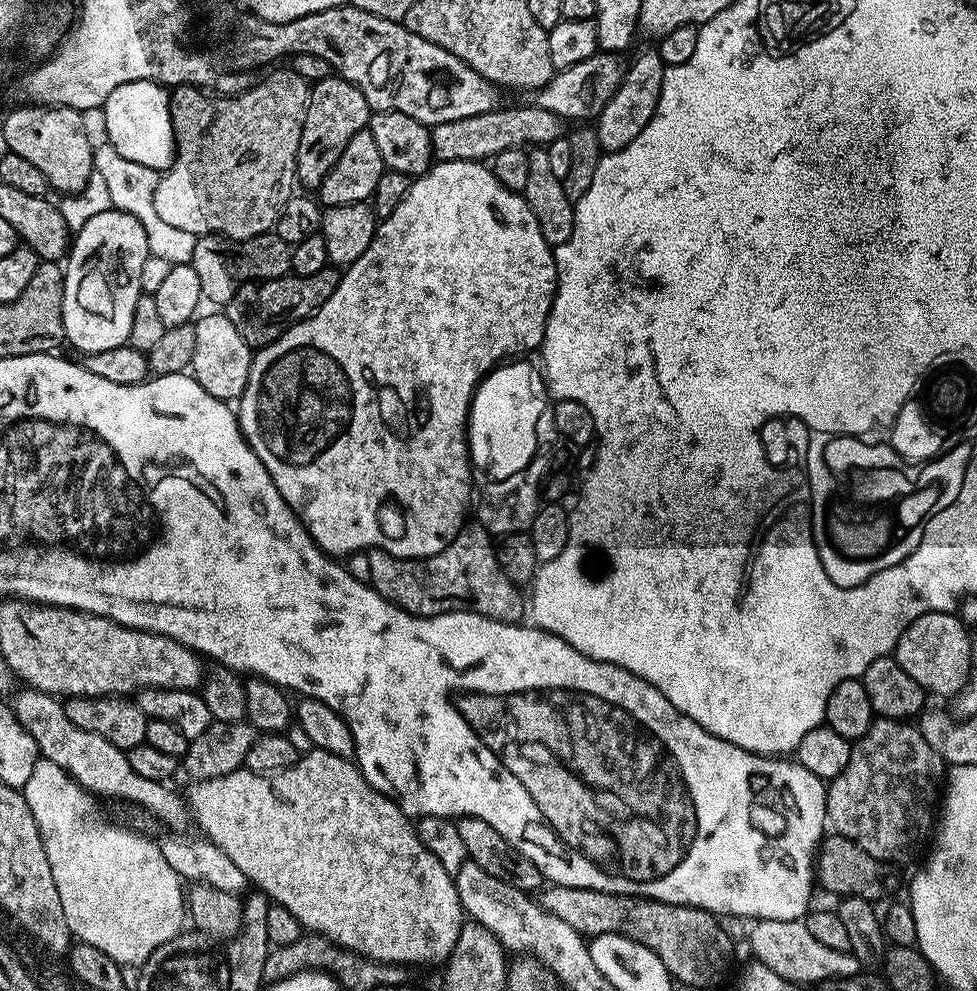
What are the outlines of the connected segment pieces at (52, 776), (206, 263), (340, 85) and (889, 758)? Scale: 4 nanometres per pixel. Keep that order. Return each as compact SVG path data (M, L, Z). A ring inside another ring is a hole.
M37 759L30 782L24 784L22 791L44 842L66 925L79 943L102 950L102 954L114 958L118 965L139 966L158 950L158 946L180 935L186 924L186 892L184 888L180 889L181 876L166 858L162 858L155 839L147 840L128 828L107 824L96 809L93 793L81 788L67 772L49 760Z
M275 230L245 240L229 240L227 236L197 236L191 265L194 274L198 274L198 282L202 285L203 299L207 303L209 300L212 306L224 306L230 298L234 298L234 294L243 284L289 275L292 272L292 245L287 244Z
M331 75L315 81L308 93L306 118L302 122L302 138L298 142L296 155L297 181L308 190L319 189L320 184L330 174L330 166L338 162L346 142L358 134L358 130L368 127L370 109L362 90L341 76Z
M873 719L870 730L861 740L852 745L850 762L846 762L846 770L838 774L827 785L828 798L827 823L832 824L839 835L850 838L866 854L879 860L887 860L893 866L901 866L907 860L925 851L934 832L934 817L938 812L938 797L942 792L942 781L946 776L944 759L922 738L919 727L915 723L902 720Z

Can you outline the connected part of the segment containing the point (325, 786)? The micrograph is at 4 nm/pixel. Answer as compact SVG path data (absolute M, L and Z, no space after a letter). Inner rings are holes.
M321 748L303 753L294 766L269 771L269 776L263 776L260 772L263 771L241 770L218 778L197 780L187 785L189 788L186 791L186 808L190 813L190 820L204 828L203 835L208 841L218 846L218 850L222 850L222 854L226 854L234 861L234 866L238 866L238 870L246 874L249 885L263 892L269 901L286 906L286 910L290 910L290 914L298 918L301 929L324 936L360 956L377 960L379 964L443 965L458 942L458 934L466 923L466 913L458 898L453 873L448 872L446 866L442 866L442 862L438 862L438 858L434 858L434 854L426 850L426 846L422 846L413 821L404 815L404 811L389 796L383 796L381 792L374 790L374 786L366 782L366 778L351 759L324 752Z

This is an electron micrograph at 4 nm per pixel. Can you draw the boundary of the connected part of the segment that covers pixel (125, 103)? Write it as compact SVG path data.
M152 80L122 83L106 98L100 109L107 143L114 146L123 158L159 172L167 171L176 158L170 100L171 93L167 87Z

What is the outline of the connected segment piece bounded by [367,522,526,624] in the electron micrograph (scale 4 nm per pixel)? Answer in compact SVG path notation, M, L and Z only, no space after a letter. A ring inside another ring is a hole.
M479 522L465 523L460 533L442 550L433 556L422 556L418 560L407 560L401 556L391 556L381 548L369 548L367 554L370 562L370 586L379 596L396 604L404 612L412 616L441 616L447 612L477 612L491 620L503 624L520 624L526 616L526 596L498 566L496 557L497 545L494 543L493 533L487 532Z

